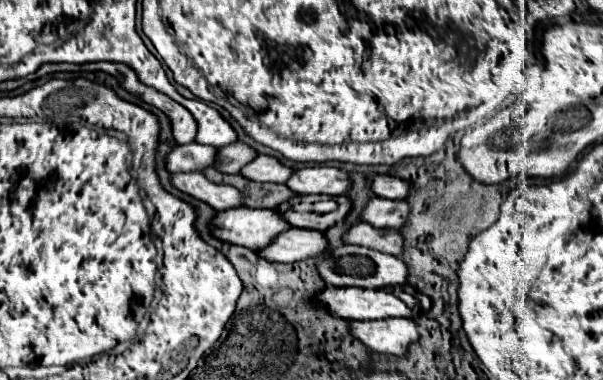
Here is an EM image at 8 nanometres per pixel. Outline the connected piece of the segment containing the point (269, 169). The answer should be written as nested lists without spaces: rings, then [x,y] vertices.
[[[256,156],[252,162],[248,162],[242,170],[240,176],[252,182],[286,182],[290,178],[292,170],[282,166],[276,158],[272,156]]]

